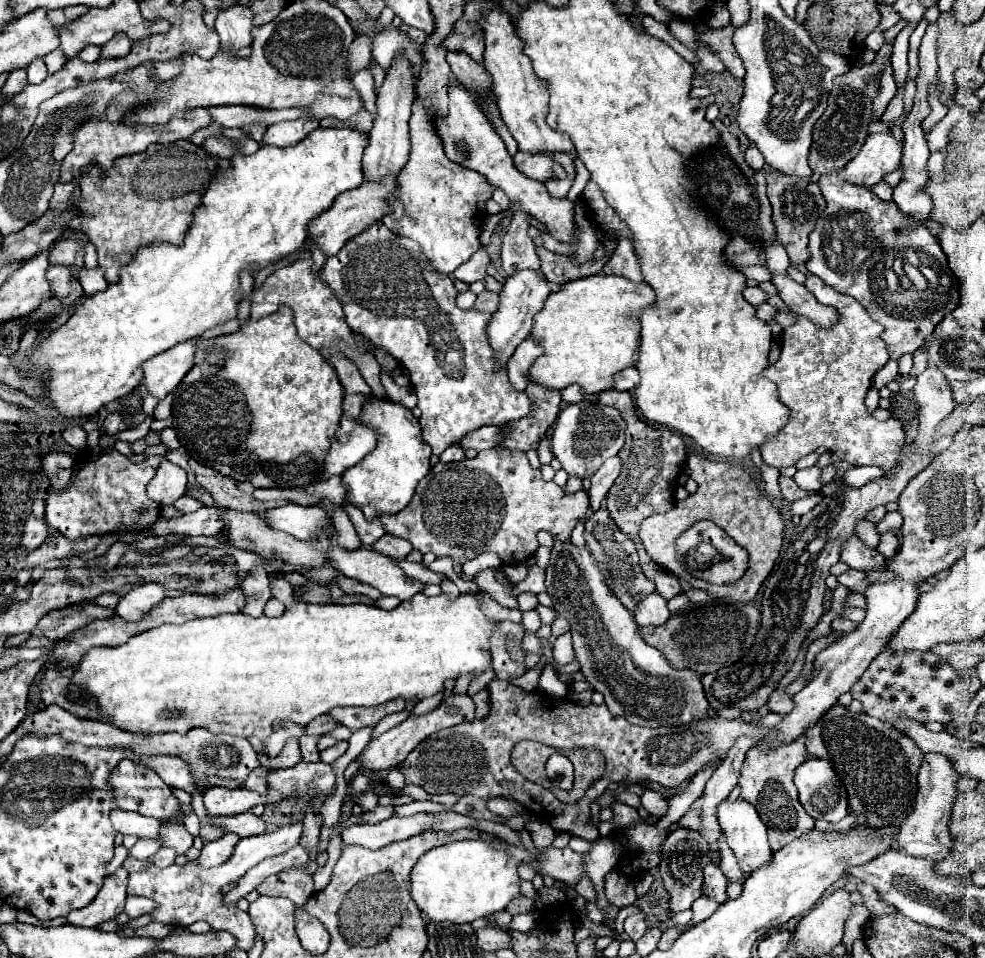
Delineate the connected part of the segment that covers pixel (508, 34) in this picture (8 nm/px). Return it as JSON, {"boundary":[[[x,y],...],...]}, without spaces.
{"boundary":[[[500,6],[496,10],[490,10],[480,18],[480,28],[484,32],[486,50],[484,50],[484,68],[488,70],[488,76],[492,78],[492,92],[498,98],[498,108],[504,124],[508,126],[510,134],[518,142],[518,150],[526,154],[552,154],[552,152],[570,152],[576,158],[572,140],[566,134],[560,134],[552,130],[546,124],[546,110],[548,110],[548,90],[544,82],[540,82],[532,70],[530,58],[522,52],[522,40],[518,38],[514,30],[514,22],[508,12],[504,12]]]}

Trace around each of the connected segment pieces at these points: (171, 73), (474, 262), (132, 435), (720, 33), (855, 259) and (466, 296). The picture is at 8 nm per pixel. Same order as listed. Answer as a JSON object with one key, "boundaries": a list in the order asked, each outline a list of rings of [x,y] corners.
{"boundaries":[[[[176,58],[176,60],[166,60],[166,62],[156,62],[156,72],[154,72],[154,78],[156,80],[170,80],[170,78],[174,78],[176,74],[180,74],[182,72],[182,68],[180,68],[180,58]]],[[[480,248],[468,262],[464,262],[464,266],[460,266],[456,270],[456,278],[464,280],[468,284],[476,282],[476,280],[484,280],[486,278],[486,266],[490,264],[490,258],[486,254],[484,248]]],[[[153,415],[146,417],[145,420],[137,426],[116,434],[117,439],[134,443],[135,441],[145,437],[150,431],[151,422],[153,419]]],[[[724,26],[724,28],[716,28],[716,30],[706,30],[704,32],[704,42],[708,42],[708,46],[712,46],[712,50],[716,50],[716,54],[720,54],[726,70],[734,76],[734,78],[744,78],[744,66],[740,62],[740,56],[734,50],[732,44],[732,26]]],[[[832,172],[832,174],[822,174],[818,184],[820,184],[820,188],[822,188],[822,194],[824,194],[828,206],[826,206],[826,210],[822,212],[822,216],[818,218],[818,224],[816,224],[816,228],[814,228],[812,234],[810,234],[810,246],[808,246],[808,248],[810,248],[812,258],[808,260],[806,268],[808,268],[812,274],[816,274],[818,278],[822,278],[824,284],[828,284],[828,286],[832,286],[834,290],[838,290],[840,294],[848,294],[848,296],[856,298],[856,300],[866,308],[866,312],[868,312],[876,322],[880,322],[880,324],[884,326],[882,340],[884,340],[884,344],[886,344],[886,350],[888,350],[888,354],[890,354],[890,360],[898,360],[902,354],[912,354],[914,350],[918,350],[918,348],[924,344],[924,340],[932,334],[932,330],[936,328],[936,324],[938,324],[944,316],[948,316],[948,314],[958,306],[958,302],[960,302],[960,280],[958,280],[956,274],[952,274],[952,270],[948,268],[946,254],[942,252],[938,240],[928,232],[926,226],[908,228],[908,230],[902,230],[902,232],[900,232],[900,228],[904,228],[904,224],[906,224],[906,222],[904,222],[906,216],[900,212],[900,208],[898,208],[894,202],[884,202],[884,200],[880,200],[880,198],[878,198],[876,194],[872,194],[868,188],[864,188],[864,186],[854,186],[854,184],[842,180],[836,172]]],[[[468,290],[464,293],[458,293],[456,304],[460,309],[469,310],[474,306],[476,298],[476,294],[474,294],[471,290]]]]}

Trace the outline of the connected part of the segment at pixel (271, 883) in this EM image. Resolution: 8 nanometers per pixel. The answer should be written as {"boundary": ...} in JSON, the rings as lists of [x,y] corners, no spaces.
{"boundary":[[[288,868],[268,876],[256,890],[266,896],[284,896],[296,906],[302,906],[314,894],[314,880],[306,868]]]}

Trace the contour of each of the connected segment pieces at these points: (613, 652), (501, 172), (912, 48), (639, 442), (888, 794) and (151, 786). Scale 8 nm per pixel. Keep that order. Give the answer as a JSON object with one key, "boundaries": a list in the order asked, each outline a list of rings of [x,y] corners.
{"boundaries":[[[[554,540],[546,568],[546,592],[550,592],[558,614],[572,626],[574,652],[582,674],[594,690],[606,698],[606,706],[614,716],[648,728],[656,726],[656,718],[678,724],[708,718],[708,700],[702,690],[700,674],[694,670],[674,670],[656,648],[642,640],[636,632],[636,620],[622,602],[610,594],[586,546],[576,548],[572,542],[562,544]]],[[[450,82],[448,94],[450,94],[450,112],[448,112],[448,116],[434,120],[434,124],[438,128],[438,134],[444,142],[446,156],[452,162],[458,162],[466,168],[472,168],[472,170],[480,172],[482,176],[488,178],[488,182],[492,186],[502,188],[512,202],[520,202],[520,206],[524,206],[524,210],[528,210],[528,214],[532,214],[536,220],[540,220],[548,228],[552,238],[556,238],[558,242],[564,242],[564,244],[572,244],[574,242],[574,232],[576,232],[574,202],[568,200],[568,198],[550,196],[542,182],[530,180],[522,172],[516,170],[516,166],[512,164],[512,156],[506,152],[506,146],[504,146],[502,138],[496,134],[494,126],[490,124],[486,114],[476,104],[474,96],[464,86],[458,86],[456,82]]],[[[924,18],[919,22],[918,26],[915,28],[914,32],[910,36],[909,39],[909,53],[908,53],[908,63],[909,63],[909,71],[908,78],[912,81],[915,81],[918,72],[918,54],[919,47],[922,41],[922,38],[926,32],[927,24]]],[[[604,390],[604,392],[598,394],[598,402],[618,408],[622,418],[628,424],[628,428],[626,428],[626,444],[624,444],[624,448],[618,454],[620,460],[622,460],[622,472],[616,478],[614,486],[610,488],[610,492],[606,496],[606,510],[610,514],[610,518],[616,522],[616,526],[624,534],[628,534],[632,538],[632,542],[636,544],[642,572],[654,582],[658,594],[662,598],[670,600],[672,596],[676,596],[680,592],[680,584],[672,582],[672,576],[654,565],[652,558],[648,558],[648,554],[642,552],[642,542],[638,538],[638,528],[640,528],[640,522],[644,518],[648,518],[650,514],[668,512],[674,506],[674,490],[676,490],[676,484],[678,484],[678,474],[686,466],[684,442],[682,442],[682,438],[678,434],[674,434],[670,430],[658,430],[658,428],[648,426],[646,422],[642,422],[638,418],[638,414],[636,414],[636,408],[634,408],[630,392]]],[[[836,704],[820,718],[820,722],[808,728],[806,750],[816,758],[830,760],[846,786],[850,810],[868,816],[866,826],[900,826],[902,816],[910,812],[916,796],[916,774],[924,756],[912,738],[898,734],[888,724],[868,714],[854,714]]],[[[124,758],[118,762],[118,766],[112,770],[110,774],[110,788],[112,788],[112,796],[114,802],[120,810],[132,810],[138,812],[142,816],[152,816],[160,822],[160,838],[162,838],[162,846],[174,848],[178,854],[186,854],[186,850],[192,846],[192,834],[184,828],[182,820],[178,820],[180,816],[180,802],[174,796],[174,788],[170,784],[166,784],[156,770],[142,766],[140,762],[132,760],[132,758]]]]}

